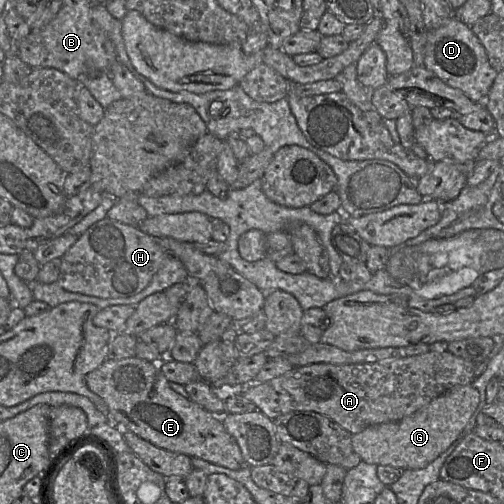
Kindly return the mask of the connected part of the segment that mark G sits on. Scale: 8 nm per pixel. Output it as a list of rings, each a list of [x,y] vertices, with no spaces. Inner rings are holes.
[[[472,384],[455,386],[399,421],[371,425],[351,436],[353,452],[362,461],[407,469],[422,469],[459,438],[479,405],[480,394]]]

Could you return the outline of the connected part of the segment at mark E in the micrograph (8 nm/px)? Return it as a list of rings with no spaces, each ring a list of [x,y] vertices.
[[[137,357],[106,359],[86,376],[88,388],[107,406],[108,420],[155,446],[237,470],[246,466],[236,440],[216,416],[169,387],[157,363]]]

